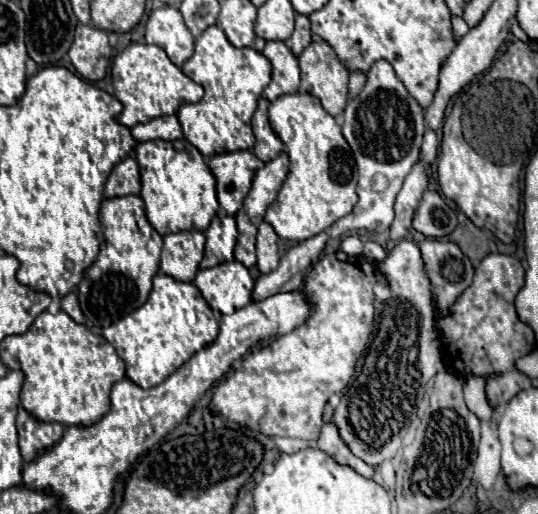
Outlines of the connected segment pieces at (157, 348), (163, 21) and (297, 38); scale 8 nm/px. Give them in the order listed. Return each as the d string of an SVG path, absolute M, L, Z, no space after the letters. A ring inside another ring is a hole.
M158 273L154 277L154 287L148 301L100 333L126 363L126 377L142 389L150 389L170 377L196 351L214 341L218 331L220 323L214 311L194 283L178 281L166 273Z
M162 7L150 13L146 41L162 47L176 67L182 67L182 63L194 53L194 37L176 7Z
M296 15L296 29L290 39L286 39L286 45L292 49L294 55L300 55L310 45L310 21L306 15Z

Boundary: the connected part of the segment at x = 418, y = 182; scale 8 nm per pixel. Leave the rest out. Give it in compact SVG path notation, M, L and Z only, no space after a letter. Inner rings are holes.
M416 163L410 171L410 175L406 177L396 201L394 201L394 223L390 227L390 239L392 241L400 241L408 229L412 227L412 215L414 215L414 209L416 205L420 203L420 197L424 193L428 185L428 179L426 179L426 171L424 171L424 165L422 163Z

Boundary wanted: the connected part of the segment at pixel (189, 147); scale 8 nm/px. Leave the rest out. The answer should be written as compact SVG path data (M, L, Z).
M142 141L134 149L136 161L142 175L142 193L140 197L146 203L146 215L152 227L160 235L200 229L204 231L218 209L216 199L216 179L208 169L202 153L188 141Z

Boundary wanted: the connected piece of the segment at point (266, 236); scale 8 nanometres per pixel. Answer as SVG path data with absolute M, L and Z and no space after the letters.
M262 223L258 227L258 237L256 237L256 257L258 257L256 265L260 273L274 271L284 253L286 253L286 243L276 235L270 223Z

